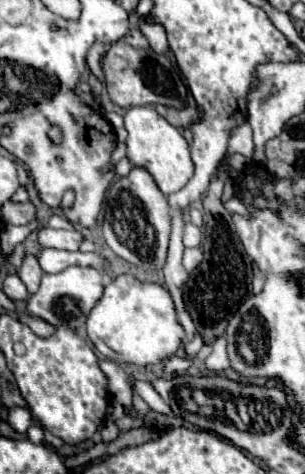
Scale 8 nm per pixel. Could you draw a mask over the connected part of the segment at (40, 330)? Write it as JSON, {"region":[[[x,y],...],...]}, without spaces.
{"region":[[[19,312],[19,320],[21,320],[23,324],[27,324],[37,336],[47,338],[47,336],[51,336],[51,332],[55,332],[55,328],[53,328],[51,324],[45,324],[43,320],[37,320],[37,318],[33,318],[33,316],[25,314],[25,312]]]}

